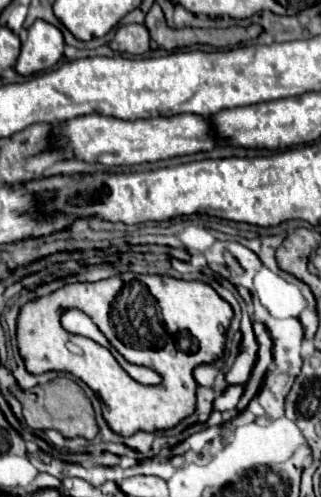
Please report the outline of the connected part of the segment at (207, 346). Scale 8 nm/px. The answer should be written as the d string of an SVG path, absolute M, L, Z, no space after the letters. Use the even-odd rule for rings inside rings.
M124 273L96 283L66 285L52 295L26 303L18 317L18 349L32 375L68 371L82 379L102 397L102 413L108 427L128 437L136 431L172 429L196 411L198 383L194 369L204 363L210 365L224 355L226 329L232 315L230 303L202 281ZM108 303L112 303L110 309ZM72 307L86 311L126 361L154 369L162 377L162 383L158 387L138 385L106 347L68 333L60 325L60 315Z

